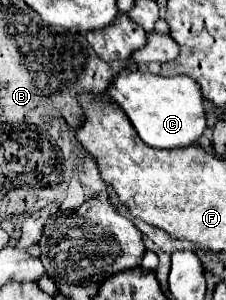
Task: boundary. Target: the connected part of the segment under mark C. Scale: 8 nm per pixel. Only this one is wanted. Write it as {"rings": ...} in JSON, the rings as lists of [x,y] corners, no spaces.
{"rings":[[[122,71],[112,79],[106,95],[126,113],[140,139],[150,147],[174,149],[194,145],[206,129],[202,95],[190,77],[160,77],[144,71]]]}

